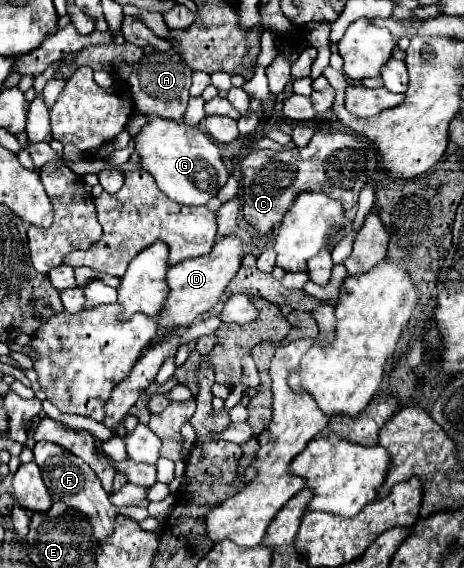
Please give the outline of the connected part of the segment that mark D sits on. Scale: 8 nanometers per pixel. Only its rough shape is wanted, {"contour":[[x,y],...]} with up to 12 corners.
{"contour":[[239,237],[167,271],[157,339],[215,307],[241,267]]}

